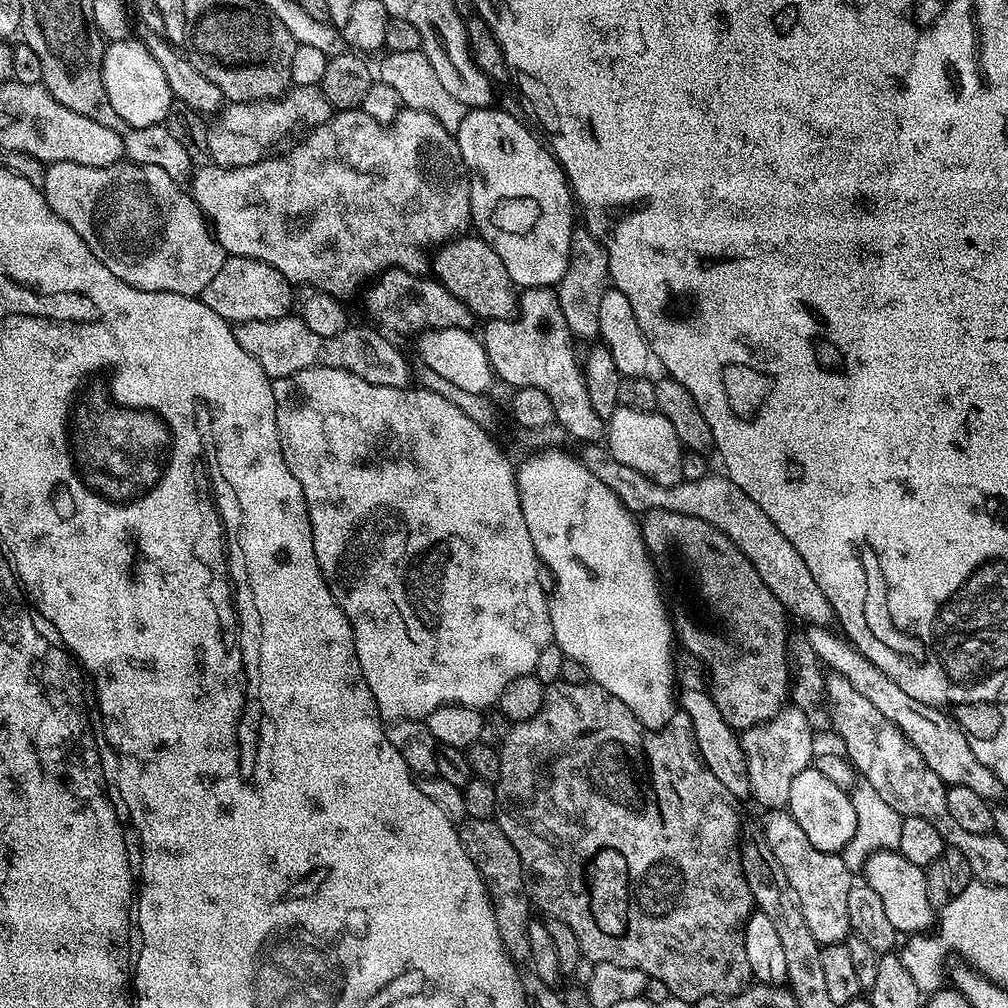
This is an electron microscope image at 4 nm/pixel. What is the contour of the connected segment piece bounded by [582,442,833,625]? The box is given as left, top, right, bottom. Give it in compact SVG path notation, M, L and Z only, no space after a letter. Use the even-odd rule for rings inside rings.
M592 442L585 448L588 449L582 453L584 465L609 487L629 512L643 514L650 510L674 510L674 514L690 514L694 518L702 518L702 522L710 522L710 526L726 534L726 538L730 538L730 542L734 542L734 546L738 546L746 558L750 558L762 582L770 586L774 598L778 598L778 602L782 602L782 606L795 619L797 616L803 622L822 625L827 625L833 619L830 602L826 594L818 590L818 582L814 582L810 570L806 570L802 554L798 554L782 530L778 530L778 526L766 518L762 506L751 500L729 476L709 474L698 480L681 480L674 486L658 486L658 482L650 482L646 474L638 474L638 470L622 466L622 462L615 460L607 447Z

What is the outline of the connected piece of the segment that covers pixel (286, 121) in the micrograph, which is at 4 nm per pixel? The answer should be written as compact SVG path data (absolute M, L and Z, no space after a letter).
M293 86L274 100L255 100L253 104L229 103L216 118L216 125L212 124L208 129L211 163L220 168L254 166L259 160L267 160L277 150L283 149L283 144L291 136L299 137L322 126L333 114L331 102L324 97L319 87L310 86Z

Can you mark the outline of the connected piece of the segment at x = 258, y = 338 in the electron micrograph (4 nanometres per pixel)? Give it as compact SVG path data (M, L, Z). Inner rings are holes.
M289 314L277 320L238 324L234 331L238 346L242 346L270 378L289 376L307 368L337 368L378 386L409 387L407 358L387 340L389 337L383 331L372 328L349 326L342 334L334 334L334 338L322 338L322 334L314 334L299 315Z

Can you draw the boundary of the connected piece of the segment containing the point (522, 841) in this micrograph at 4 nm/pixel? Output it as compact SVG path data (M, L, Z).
M559 679L545 687L542 710L526 722L513 724L498 751L500 779L494 785L496 825L502 834L506 834L506 838L510 838L514 850L518 850L535 907L549 912L547 915L551 919L569 924L578 938L583 959L591 960L593 964L614 962L614 966L642 970L648 977L666 982L672 998L689 1002L699 1002L707 996L734 996L749 983L752 971L750 962L746 962L744 923L754 911L754 901L740 861L740 820L732 809L734 797L728 793L726 786L722 786L722 782L718 782L718 778L714 778L714 774L710 774L700 759L696 741L692 738L692 719L684 711L673 712L664 728L649 730L642 726L626 702L618 702L618 698L602 686L591 682L571 684Z

